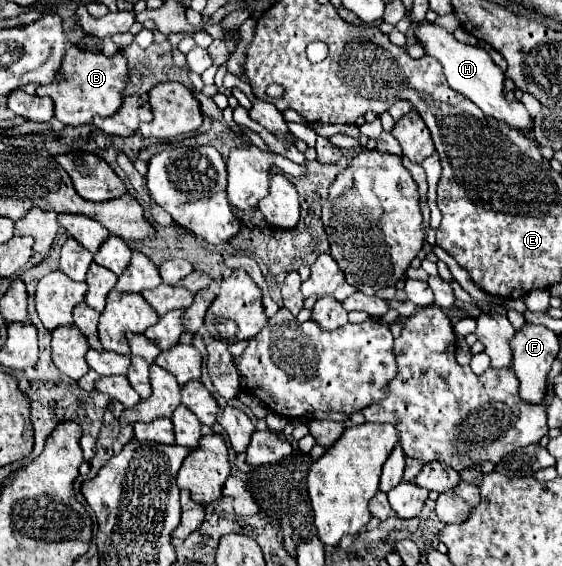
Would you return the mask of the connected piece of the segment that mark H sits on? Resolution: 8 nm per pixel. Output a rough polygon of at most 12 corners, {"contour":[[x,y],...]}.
{"contour":[[427,20],[415,30],[453,90],[525,134],[535,120],[505,96],[505,72],[479,46]]}

